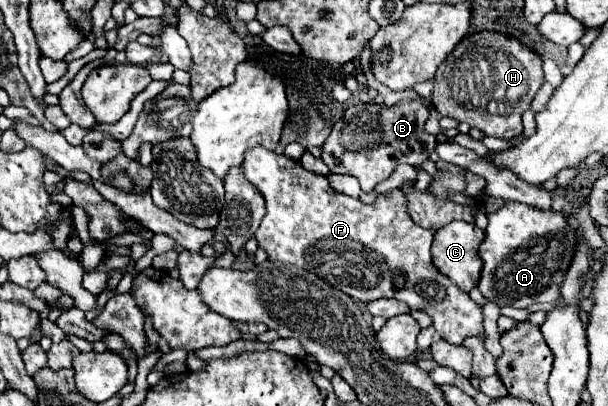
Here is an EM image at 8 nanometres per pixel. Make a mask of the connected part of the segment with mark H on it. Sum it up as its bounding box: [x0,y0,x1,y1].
[431,31,545,141]

